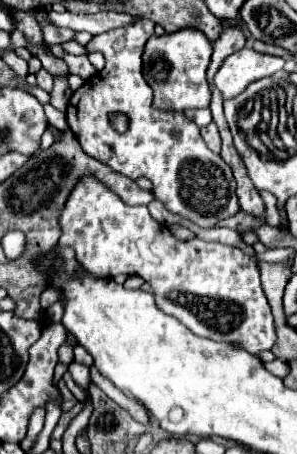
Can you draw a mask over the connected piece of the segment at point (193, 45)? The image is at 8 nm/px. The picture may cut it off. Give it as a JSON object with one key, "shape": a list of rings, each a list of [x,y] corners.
{"shape":[[[183,29],[177,33],[167,33],[163,37],[153,35],[143,53],[143,77],[155,91],[153,107],[165,111],[185,111],[185,109],[207,109],[211,101],[211,89],[205,71],[211,61],[211,43],[197,29]]]}

